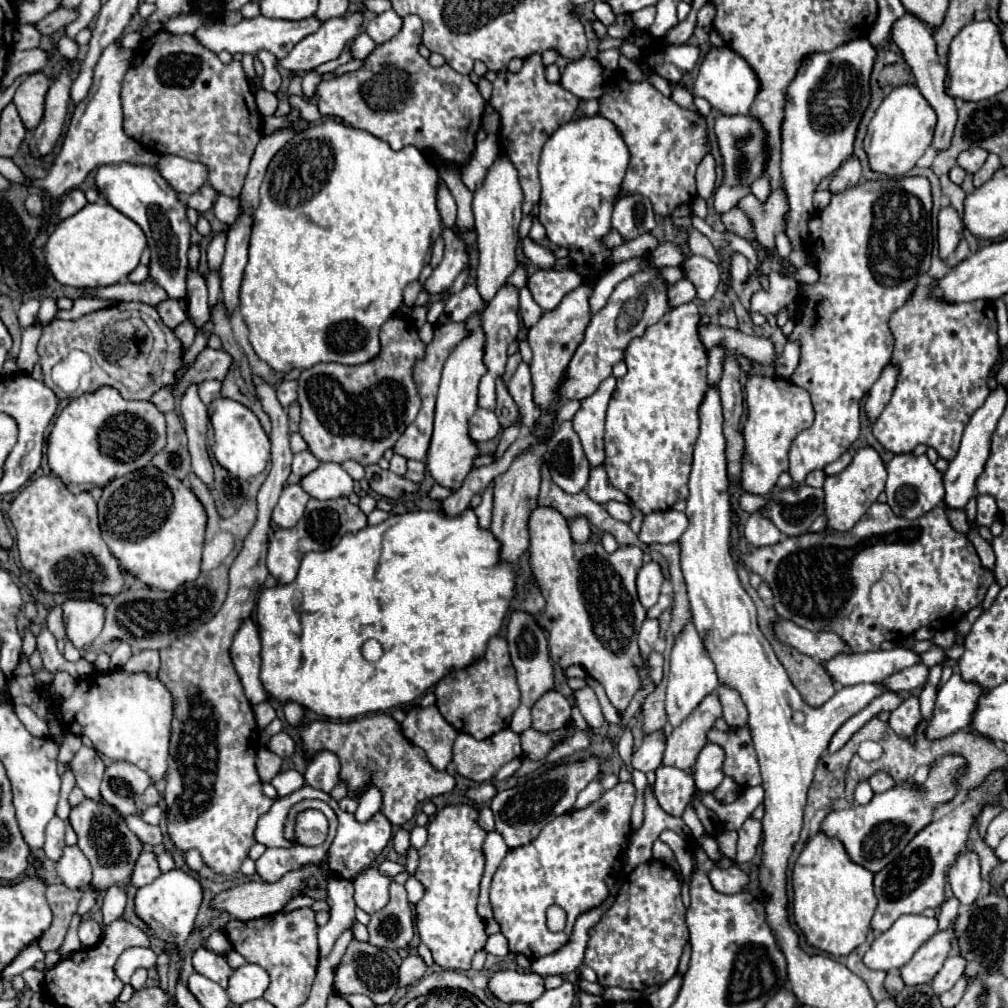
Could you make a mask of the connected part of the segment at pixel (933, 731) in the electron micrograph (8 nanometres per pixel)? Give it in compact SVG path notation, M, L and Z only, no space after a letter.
M954 672L938 690L936 706L924 736L928 740L938 740L964 730L968 726L968 716L972 716L972 704L976 704L976 696L980 696L980 692L984 692L984 688L978 684L964 684L964 680Z

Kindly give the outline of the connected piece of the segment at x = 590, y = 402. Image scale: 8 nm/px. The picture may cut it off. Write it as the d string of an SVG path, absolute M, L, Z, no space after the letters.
M608 376L594 394L580 400L580 410L574 414L572 424L576 434L582 440L584 452L590 460L590 466L600 466L605 460L604 436L605 417L608 403L616 386L616 378Z

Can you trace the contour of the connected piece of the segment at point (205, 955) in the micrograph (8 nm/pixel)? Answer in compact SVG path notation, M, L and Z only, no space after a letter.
M198 948L192 956L192 966L198 974L214 980L216 984L220 984L222 988L226 988L230 974L234 972L226 960L224 954L216 954L212 950L206 948Z

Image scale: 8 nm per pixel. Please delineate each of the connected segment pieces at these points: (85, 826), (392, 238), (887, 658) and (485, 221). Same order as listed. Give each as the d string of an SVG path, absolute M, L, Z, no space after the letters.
M88 798L82 804L78 804L76 808L72 808L70 824L74 826L74 830L78 834L78 848L84 852L84 856L88 856L88 860L92 864L92 874L94 874L90 884L96 888L96 892L86 890L86 894L82 896L78 910L76 910L78 916L84 916L94 906L98 894L104 892L108 886L112 886L114 882L120 888L128 886L128 876L132 874L132 864L136 864L136 856L140 856L140 852L142 852L142 842L136 838L136 834L132 834L128 830L128 826L122 822L122 818L118 816L118 812L112 806L96 804L94 800L88 800Z
M326 120L322 124L310 124L308 128L298 132L294 140L290 140L268 164L264 182L260 186L260 204L254 212L256 224L252 228L252 238L250 238L250 244L252 244L250 256L248 256L248 264L246 264L242 286L240 286L240 312L250 330L248 340L254 352L258 354L258 358L268 362L276 372L284 372L284 374L294 368L306 370L320 362L338 362L338 364L354 366L354 364L364 364L372 360L380 352L380 340L378 340L380 326L402 304L404 288L410 282L418 280L420 270L430 262L430 250L432 250L434 240L444 230L436 202L434 202L436 184L438 184L436 168L414 146L406 146L396 152L390 148L388 142L376 138L374 134L352 128L336 120Z
M908 648L876 650L876 652L852 652L836 654L824 662L828 676L840 686L854 686L860 682L880 682L908 666L918 664L920 658Z
M498 154L494 164L488 168L482 186L474 192L472 208L476 218L476 234L478 234L478 280L476 286L484 300L492 300L492 296L504 286L506 278L516 268L516 246L518 246L518 226L522 220L522 202L524 192L520 188L518 170L510 162L506 154Z

